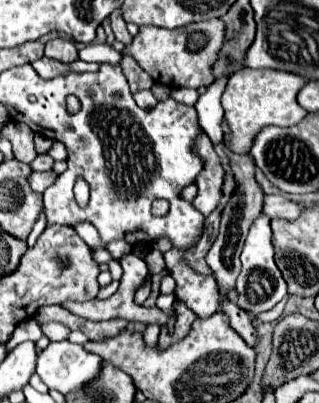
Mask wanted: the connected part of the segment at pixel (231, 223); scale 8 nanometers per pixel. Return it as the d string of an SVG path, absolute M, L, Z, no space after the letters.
M228 151L230 157L230 165L232 171L238 179L238 191L234 193L234 197L230 199L228 207L222 211L222 221L220 221L220 233L218 239L214 241L212 249L206 255L206 263L210 265L210 269L214 271L214 277L218 281L218 289L222 297L228 297L228 293L236 287L236 277L240 273L240 253L242 253L242 245L246 241L246 233L250 229L250 225L254 223L254 219L262 213L262 199L264 193L260 189L260 185L254 179L254 161L248 155L234 155L232 151Z

